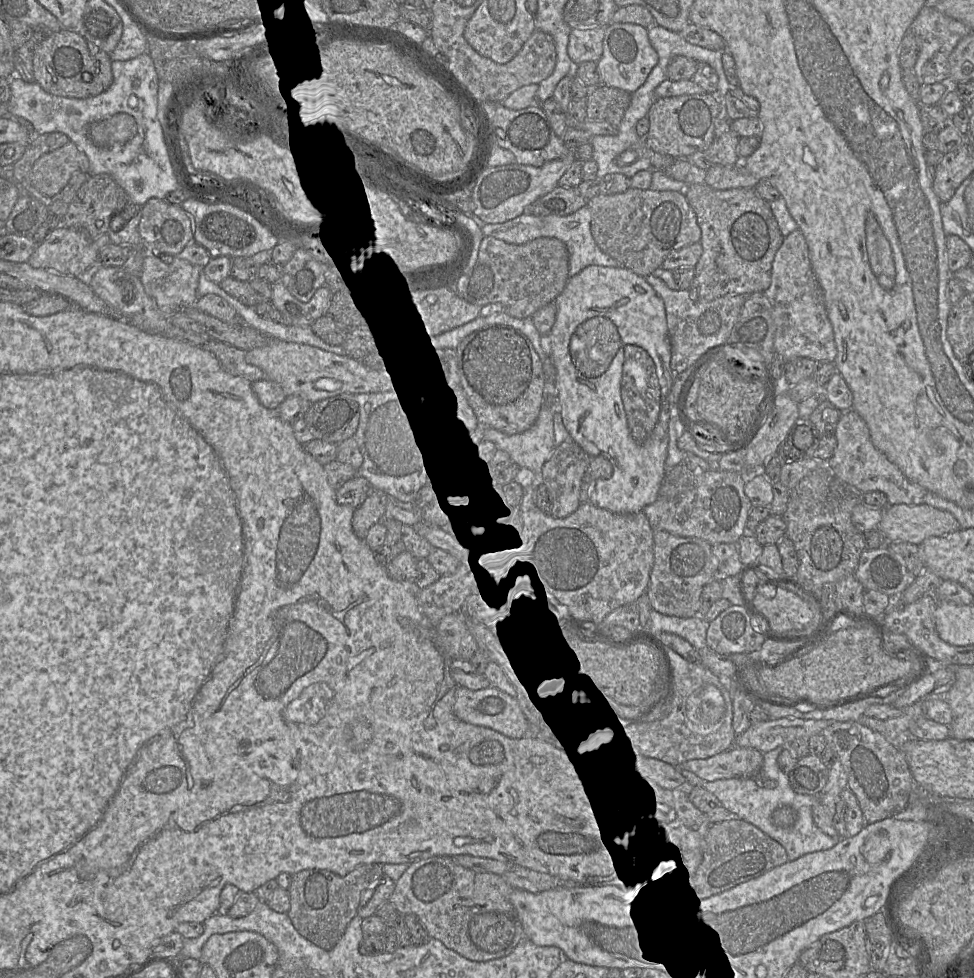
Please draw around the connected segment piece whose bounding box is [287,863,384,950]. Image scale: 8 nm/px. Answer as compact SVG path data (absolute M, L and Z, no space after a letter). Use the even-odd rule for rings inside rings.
M361 865L345 875L325 869L305 869L293 874L287 889L290 899L287 914L294 928L313 944L326 950L332 949L356 916L363 891L384 876L383 865Z

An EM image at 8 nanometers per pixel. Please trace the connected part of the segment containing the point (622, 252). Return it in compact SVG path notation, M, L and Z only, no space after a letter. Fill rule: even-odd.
M629 187L616 194L601 194L587 200L591 234L598 247L622 267L647 277L665 258L685 246L698 243L701 229L684 191L656 191Z

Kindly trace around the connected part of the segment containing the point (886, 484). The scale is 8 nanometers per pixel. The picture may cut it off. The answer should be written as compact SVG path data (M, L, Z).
M854 409L841 411L835 437L837 445L833 456L827 462L828 469L840 480L854 486L861 494L872 491L884 493L888 505L924 503L928 491L919 484L910 481L895 464L874 446L866 422Z

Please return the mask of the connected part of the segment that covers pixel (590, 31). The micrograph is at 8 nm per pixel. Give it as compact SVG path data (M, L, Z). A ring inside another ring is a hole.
M605 27L571 29L567 53L575 65L584 61L597 62L599 60L603 52Z

